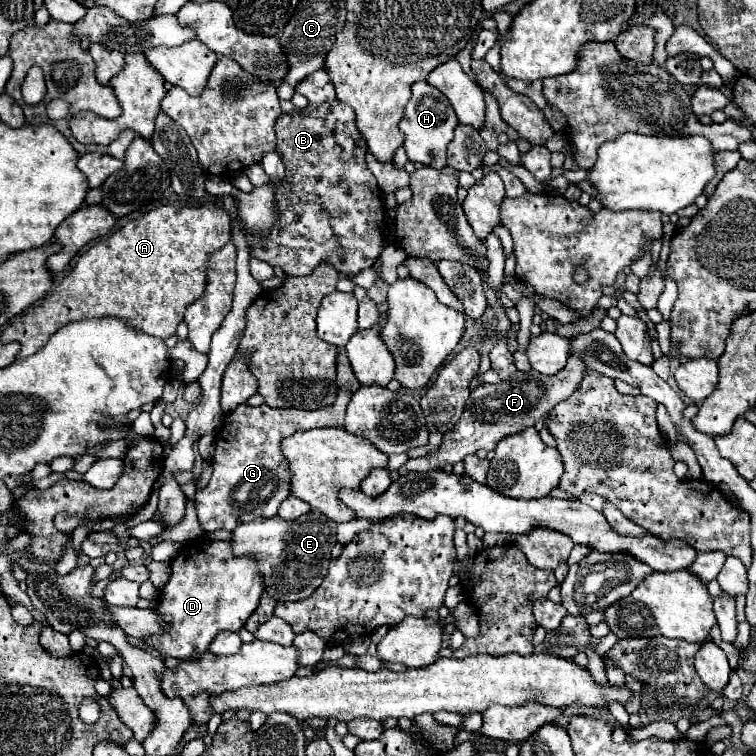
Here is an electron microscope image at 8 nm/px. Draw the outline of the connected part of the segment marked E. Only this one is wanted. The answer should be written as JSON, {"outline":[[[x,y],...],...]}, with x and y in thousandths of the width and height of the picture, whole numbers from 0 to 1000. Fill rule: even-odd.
{"outline":[[[407,677],[386,690],[370,683],[341,685],[310,698],[304,720],[312,735],[331,735],[341,743],[352,786],[368,796],[394,796],[405,794],[431,765],[437,730],[444,720],[444,690],[423,677]]]}

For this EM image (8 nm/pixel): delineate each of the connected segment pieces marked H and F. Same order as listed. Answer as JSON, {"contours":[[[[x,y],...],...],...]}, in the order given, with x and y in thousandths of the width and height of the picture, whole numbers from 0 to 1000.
{"contours":[[[[563,106],[548,108],[545,130],[537,140],[537,156],[532,156],[526,167],[537,180],[534,196],[545,214],[556,214],[577,225],[590,222],[590,193],[601,183],[601,169],[606,167],[606,156],[603,156],[598,138],[579,116],[569,114]]],[[[754,471],[749,479],[749,487],[733,497],[720,497],[706,489],[698,492],[680,492],[672,503],[664,503],[661,508],[635,508],[627,513],[622,521],[616,540],[601,563],[601,569],[590,571],[585,579],[585,587],[574,603],[563,606],[550,606],[540,608],[532,619],[529,627],[542,627],[542,624],[569,624],[569,622],[585,622],[587,614],[603,614],[611,611],[614,603],[630,601],[630,595],[653,595],[656,587],[677,574],[685,574],[701,563],[706,563],[717,550],[722,550],[738,532],[749,529],[767,508],[770,497],[775,495],[775,487],[762,471]]]]}

